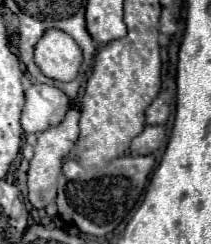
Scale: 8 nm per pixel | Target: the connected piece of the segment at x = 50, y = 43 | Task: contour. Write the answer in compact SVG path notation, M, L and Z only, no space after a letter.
M49 28L43 32L33 48L33 54L37 68L45 76L59 82L75 80L83 62L81 48L75 44L75 40L57 28Z

